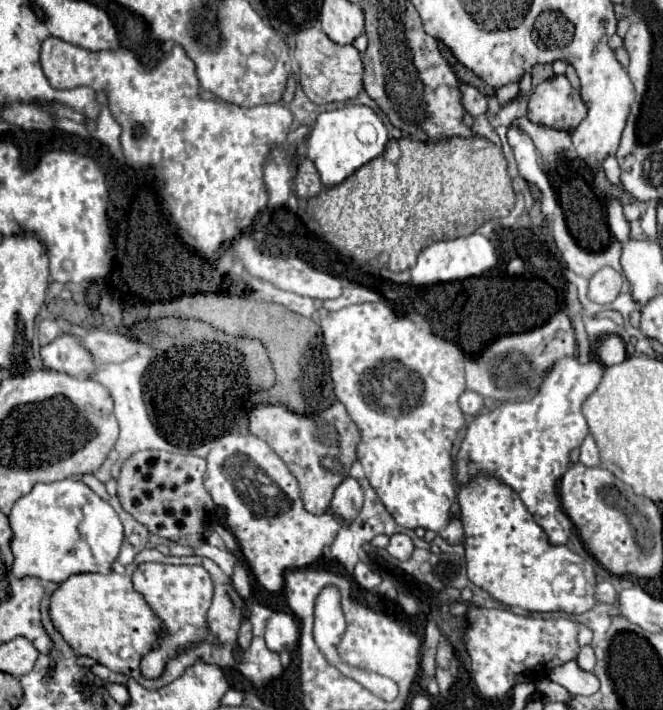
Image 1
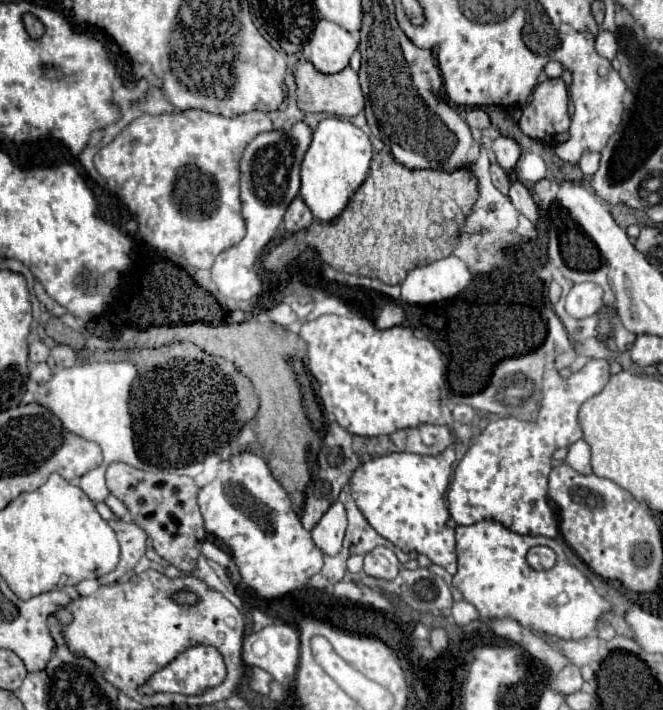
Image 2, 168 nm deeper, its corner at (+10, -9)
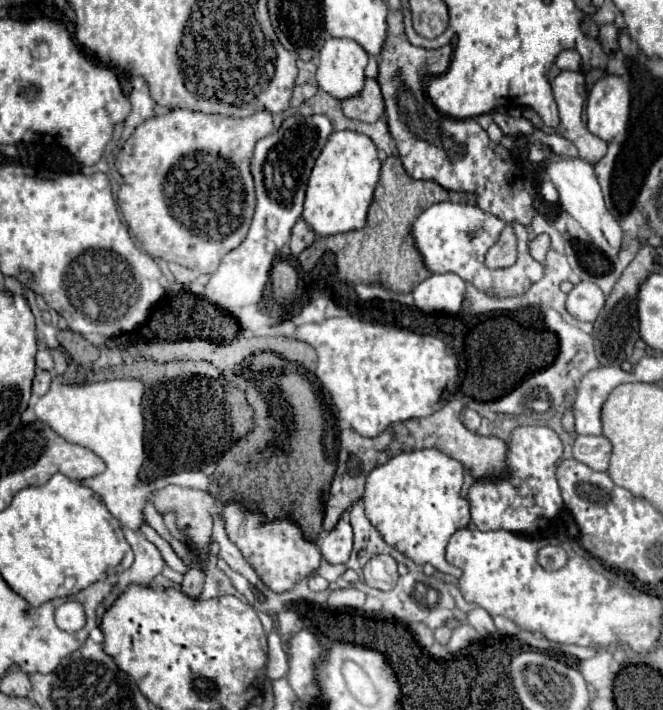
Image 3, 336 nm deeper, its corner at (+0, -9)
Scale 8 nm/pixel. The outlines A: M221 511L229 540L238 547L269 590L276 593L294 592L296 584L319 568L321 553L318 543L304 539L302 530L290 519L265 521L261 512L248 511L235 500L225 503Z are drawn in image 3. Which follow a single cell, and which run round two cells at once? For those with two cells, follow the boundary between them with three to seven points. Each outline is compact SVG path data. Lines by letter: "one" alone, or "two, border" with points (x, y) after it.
A: one

